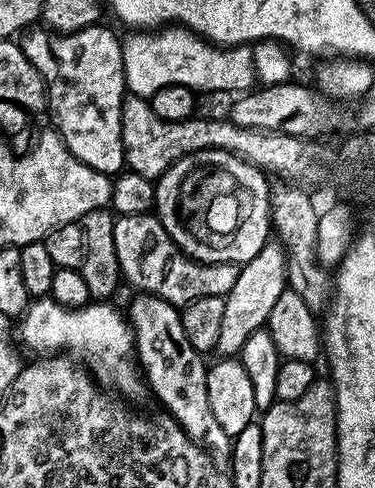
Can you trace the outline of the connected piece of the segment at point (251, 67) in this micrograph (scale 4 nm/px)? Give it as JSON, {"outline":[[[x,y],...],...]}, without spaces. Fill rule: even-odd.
{"outline":[[[176,24],[168,28],[158,29],[156,32],[133,32],[130,38],[124,39],[121,51],[123,52],[123,70],[126,89],[134,96],[149,99],[160,88],[183,86],[196,93],[207,91],[231,91],[241,94],[254,87],[255,74],[258,83],[267,86],[277,86],[279,83],[292,79],[291,62],[283,54],[255,54],[248,45],[244,46],[215,46],[205,41],[200,34],[193,33]]]}

